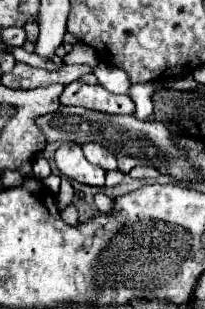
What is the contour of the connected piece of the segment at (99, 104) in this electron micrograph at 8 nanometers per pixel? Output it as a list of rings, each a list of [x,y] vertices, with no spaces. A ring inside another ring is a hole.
[[[72,81],[60,95],[62,105],[78,105],[92,111],[134,115],[134,101],[128,95],[114,95],[102,85],[86,85],[82,81]]]

